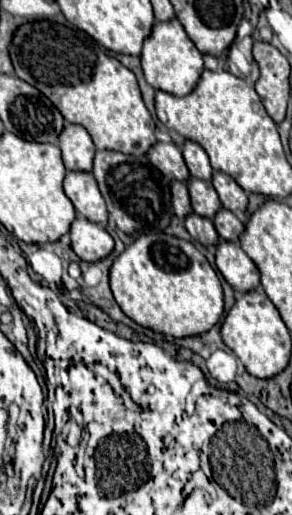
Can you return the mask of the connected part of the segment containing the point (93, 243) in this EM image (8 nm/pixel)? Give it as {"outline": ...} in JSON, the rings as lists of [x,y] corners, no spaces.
{"outline":[[[77,216],[77,220],[71,226],[69,236],[71,236],[73,252],[85,262],[97,262],[97,260],[107,258],[115,246],[113,238],[103,226],[93,224],[85,220],[83,216]]]}

